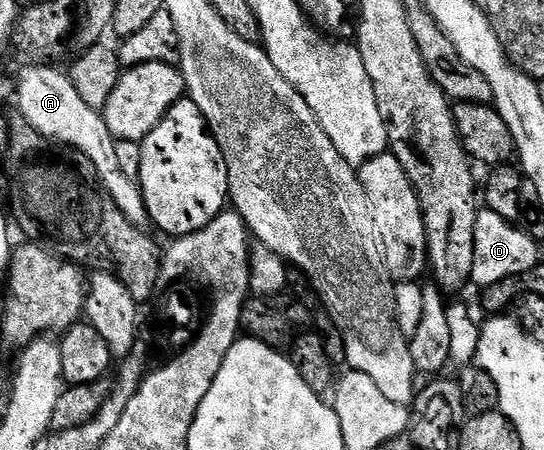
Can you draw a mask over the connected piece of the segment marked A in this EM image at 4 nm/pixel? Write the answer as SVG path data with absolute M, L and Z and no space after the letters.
M27 65L22 68L23 72L19 75L18 114L26 117L29 125L33 125L33 129L41 132L46 139L53 139L60 145L74 147L76 151L85 153L85 157L93 161L99 180L103 183L104 192L109 196L114 207L134 227L146 228L151 223L151 218L145 209L143 190L139 188L136 180L125 177L125 173L121 173L115 148L117 141L109 133L102 114L89 109L89 105L81 101L77 89L73 89L70 78L51 66Z

